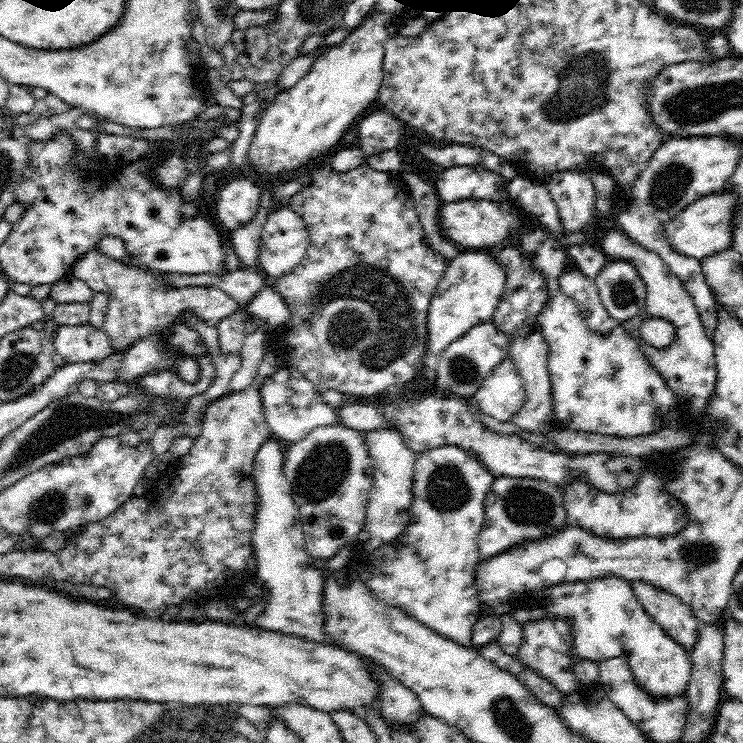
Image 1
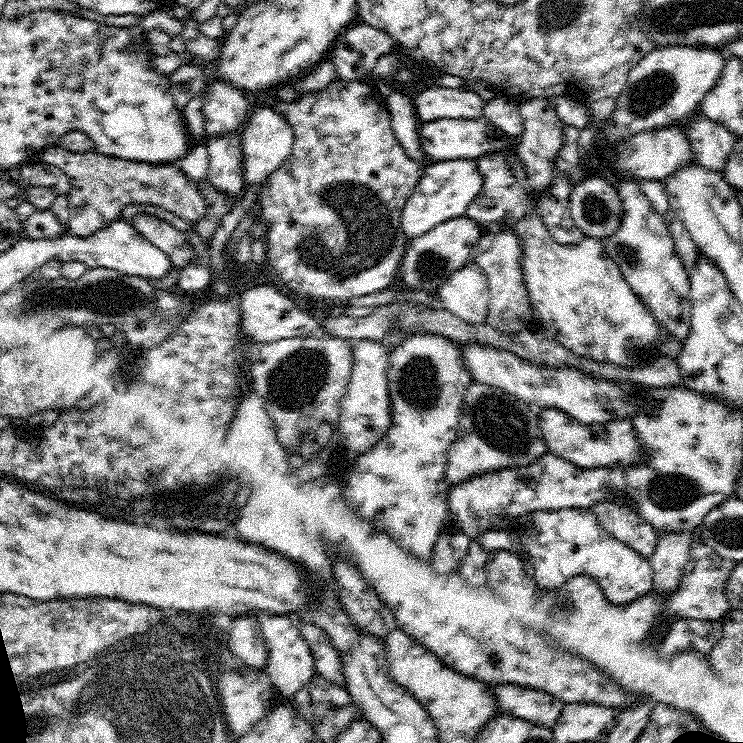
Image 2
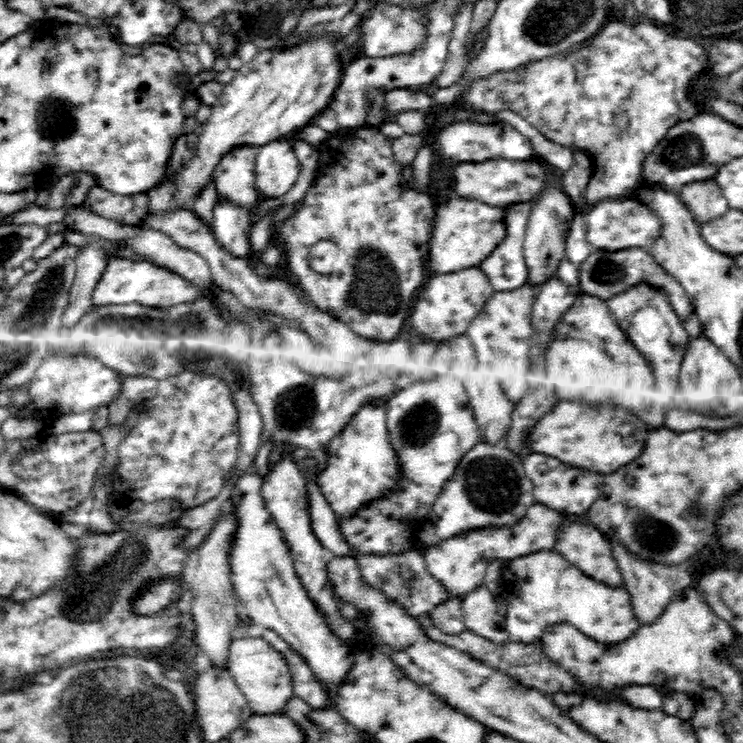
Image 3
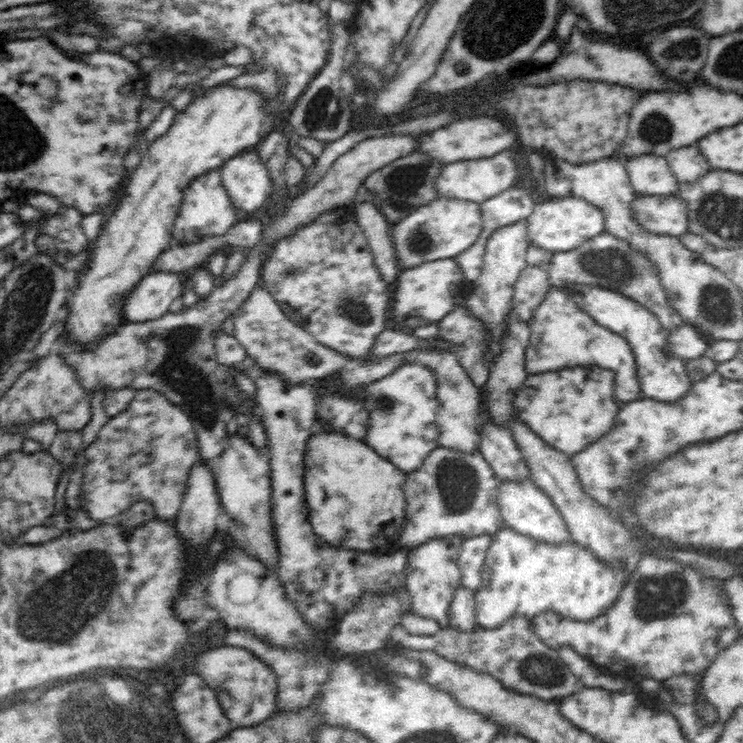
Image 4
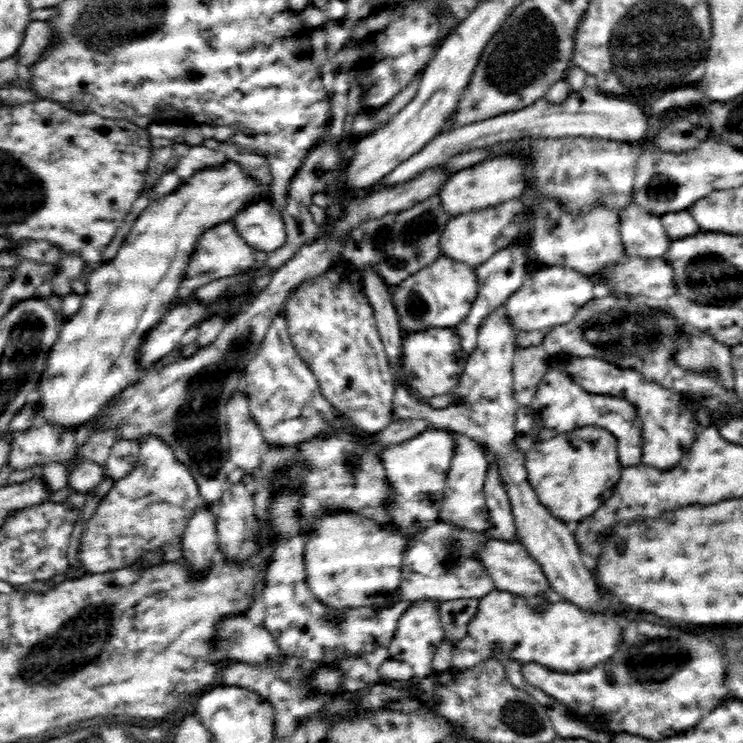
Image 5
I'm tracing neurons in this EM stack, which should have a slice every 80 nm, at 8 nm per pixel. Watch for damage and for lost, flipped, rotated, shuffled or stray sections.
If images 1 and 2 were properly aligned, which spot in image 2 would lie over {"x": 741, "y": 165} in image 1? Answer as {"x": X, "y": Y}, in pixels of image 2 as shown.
{"x": 715, "y": 81}

